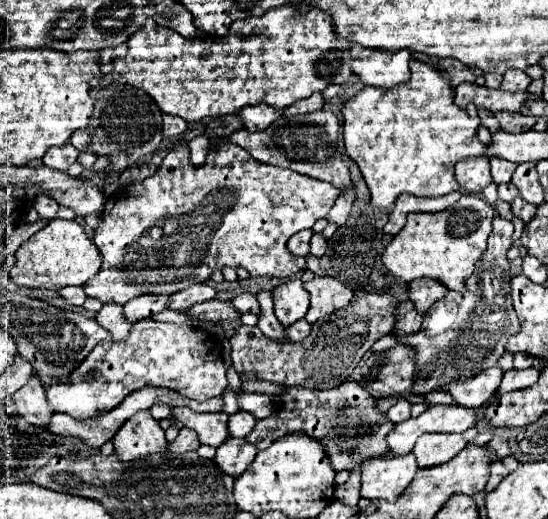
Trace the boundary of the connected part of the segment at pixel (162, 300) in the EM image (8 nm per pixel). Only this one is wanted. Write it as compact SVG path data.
M142 295L142 297L136 297L124 305L124 317L130 323L136 323L136 321L142 321L146 317L152 317L152 315L164 311L166 303L168 303L168 297L164 297L164 295L156 295L156 297Z

